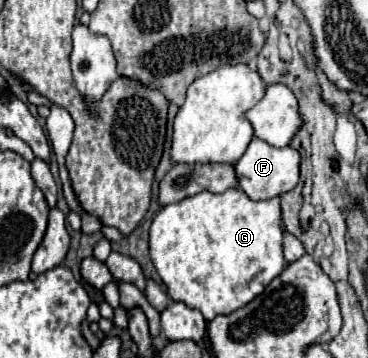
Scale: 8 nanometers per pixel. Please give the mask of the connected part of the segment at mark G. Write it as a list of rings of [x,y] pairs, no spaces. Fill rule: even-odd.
[[[232,188],[224,194],[200,192],[184,198],[182,202],[168,204],[152,220],[150,256],[172,300],[200,310],[206,322],[220,314],[232,314],[260,296],[288,264],[282,256],[280,198],[254,202],[240,188]]]

